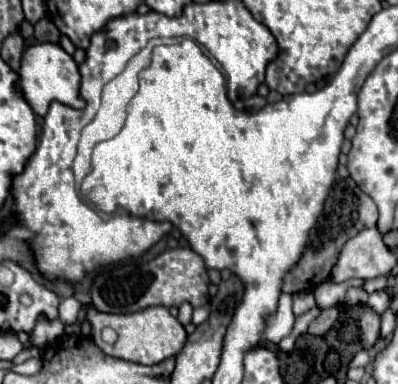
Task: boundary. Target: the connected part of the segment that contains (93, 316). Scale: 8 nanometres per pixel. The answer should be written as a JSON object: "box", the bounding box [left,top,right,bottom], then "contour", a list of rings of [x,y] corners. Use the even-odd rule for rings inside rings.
{"box":[86,306,186,366],"contour":[[[92,306],[86,310],[86,322],[90,322],[90,326],[92,326],[90,338],[104,354],[122,358],[122,360],[130,360],[130,362],[138,362],[144,366],[152,366],[170,356],[176,356],[186,340],[186,332],[184,332],[182,324],[164,306],[150,306],[140,312],[132,312],[132,314],[110,314],[110,312],[100,312]],[[104,328],[116,330],[118,340],[114,344],[102,342],[100,330],[104,330]]]}

